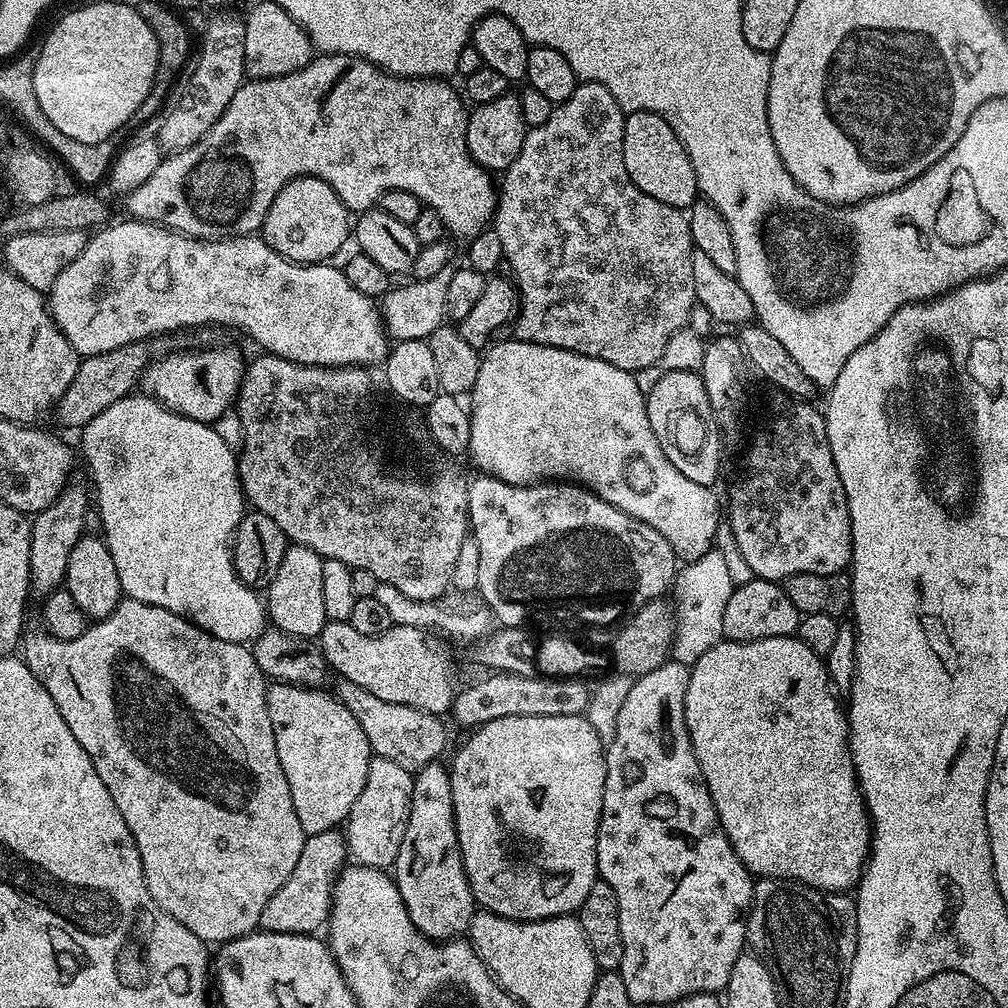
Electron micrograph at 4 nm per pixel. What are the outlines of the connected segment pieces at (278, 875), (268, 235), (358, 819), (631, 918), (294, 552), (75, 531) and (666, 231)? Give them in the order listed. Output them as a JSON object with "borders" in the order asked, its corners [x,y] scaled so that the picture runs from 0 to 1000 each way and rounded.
{"borders":[[[[126,593],[120,594],[119,600],[103,615],[94,616],[85,626],[77,629],[77,633],[63,635],[50,630],[46,625],[39,626],[31,627],[31,625],[28,625],[23,628],[22,647],[24,643],[24,648],[22,648],[22,654],[24,659],[34,669],[34,673],[38,673],[42,677],[42,681],[48,686],[50,692],[54,692],[62,712],[65,712],[65,720],[69,720],[69,728],[73,728],[73,732],[77,732],[77,740],[81,740],[81,744],[85,744],[85,748],[89,748],[89,756],[93,756],[93,764],[97,764],[97,772],[101,772],[105,784],[109,784],[109,792],[113,792],[113,800],[117,800],[117,808],[121,808],[125,819],[129,819],[129,827],[133,827],[133,835],[137,839],[137,847],[141,851],[141,863],[145,871],[145,879],[149,883],[153,895],[157,895],[157,899],[161,899],[161,903],[165,903],[165,907],[169,907],[169,911],[181,915],[181,919],[185,919],[185,923],[188,923],[188,927],[196,927],[196,931],[207,938],[224,937],[227,933],[234,933],[238,929],[244,929],[248,925],[255,924],[260,911],[260,903],[264,903],[264,895],[268,895],[268,891],[272,891],[272,887],[278,882],[280,875],[284,875],[284,871],[288,871],[288,867],[292,867],[292,858],[296,856],[296,850],[300,848],[304,826],[300,823],[300,815],[296,815],[296,808],[292,808],[292,792],[288,792],[288,776],[284,776],[284,768],[280,768],[280,756],[276,756],[274,725],[268,716],[268,704],[266,703],[267,680],[264,678],[262,666],[258,664],[256,657],[250,652],[249,642],[224,637],[220,633],[212,633],[206,627],[198,624],[196,620],[189,619],[185,613],[181,613],[169,605],[161,605],[161,601],[149,601],[145,597]]],[[[298,175],[272,196],[262,217],[260,237],[293,262],[319,262],[347,238],[347,211],[331,188],[314,175]]],[[[370,749],[363,768],[363,780],[359,780],[359,788],[355,788],[351,800],[347,800],[343,814],[345,848],[352,856],[382,863],[392,858],[403,819],[407,815],[410,792],[410,767],[399,764],[399,760],[387,756],[387,752]]],[[[667,653],[663,658],[653,661],[653,665],[645,665],[645,669],[630,672],[627,675],[625,688],[621,688],[621,696],[617,696],[617,704],[613,704],[613,720],[609,732],[601,742],[601,780],[597,788],[597,808],[591,836],[591,863],[594,872],[601,874],[613,891],[613,915],[617,919],[617,954],[613,963],[617,974],[621,974],[621,982],[625,985],[628,997],[631,998],[635,996],[667,998],[685,986],[717,985],[728,962],[728,954],[732,954],[740,940],[740,914],[742,902],[746,899],[748,869],[734,854],[716,823],[712,804],[706,795],[702,778],[698,775],[698,765],[692,760],[692,752],[685,736],[679,707],[684,666],[684,660],[675,659]]],[[[287,539],[284,550],[280,554],[280,562],[276,562],[276,569],[264,581],[264,611],[273,622],[280,624],[284,629],[297,631],[299,633],[316,632],[317,626],[325,618],[323,601],[319,590],[319,562],[322,555],[316,552],[312,546],[308,546],[299,540]]],[[[75,478],[68,479],[60,489],[59,494],[46,506],[35,509],[31,513],[32,537],[30,538],[30,569],[32,570],[31,586],[47,593],[51,587],[57,586],[63,579],[65,562],[69,558],[69,546],[84,531],[83,519],[89,515],[87,508],[87,492],[83,484]]],[[[592,79],[572,82],[569,93],[562,97],[562,101],[549,106],[546,117],[538,121],[538,125],[524,127],[520,132],[518,149],[514,157],[498,172],[494,183],[494,197],[490,225],[494,237],[498,239],[498,248],[503,265],[508,265],[507,273],[514,287],[514,313],[511,314],[511,336],[521,337],[527,341],[541,341],[558,347],[565,347],[569,351],[577,351],[581,355],[593,355],[597,359],[605,359],[605,363],[613,363],[613,367],[621,367],[630,371],[646,361],[654,361],[661,341],[672,336],[671,332],[680,328],[683,311],[688,305],[688,292],[688,260],[688,245],[683,214],[669,204],[661,204],[661,200],[653,200],[653,196],[645,196],[645,192],[637,192],[633,185],[621,173],[619,160],[619,117],[621,112],[613,105],[609,93],[601,89]]]]}

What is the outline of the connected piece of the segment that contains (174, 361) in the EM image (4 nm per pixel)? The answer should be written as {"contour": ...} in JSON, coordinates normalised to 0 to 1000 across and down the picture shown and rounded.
{"contour":[[[198,345],[195,349],[171,349],[164,357],[156,355],[148,361],[141,374],[141,385],[169,408],[209,422],[221,409],[231,404],[234,392],[238,390],[243,364],[244,357],[238,354],[234,345]]]}

